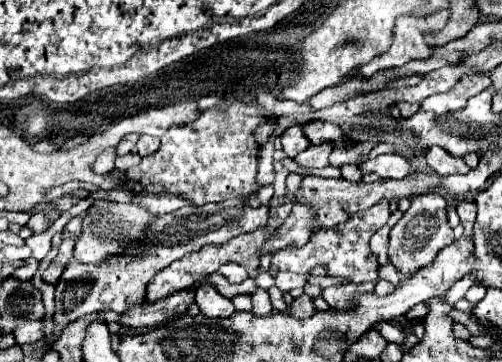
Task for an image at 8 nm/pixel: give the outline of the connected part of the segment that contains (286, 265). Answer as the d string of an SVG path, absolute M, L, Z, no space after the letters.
M379 201L371 209L363 213L355 213L345 223L333 229L319 229L303 247L289 245L273 255L271 271L295 271L295 273L309 273L313 267L323 267L331 277L345 277L351 283L365 283L377 279L377 257L369 249L371 235L383 227L389 219L389 201Z

